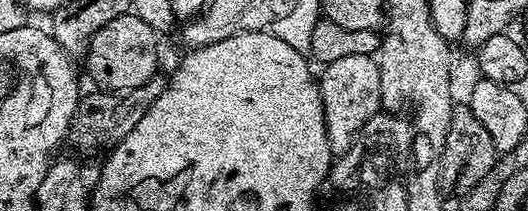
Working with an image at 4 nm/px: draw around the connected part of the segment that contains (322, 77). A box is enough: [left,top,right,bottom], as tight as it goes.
[319,55,382,156]

